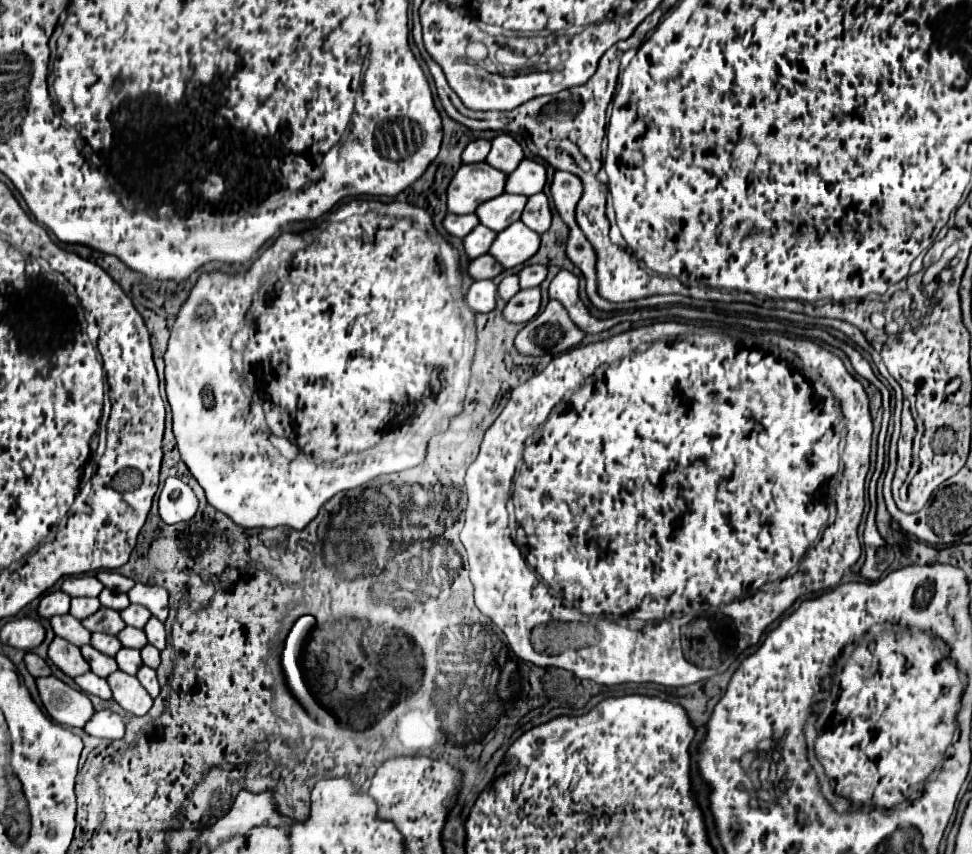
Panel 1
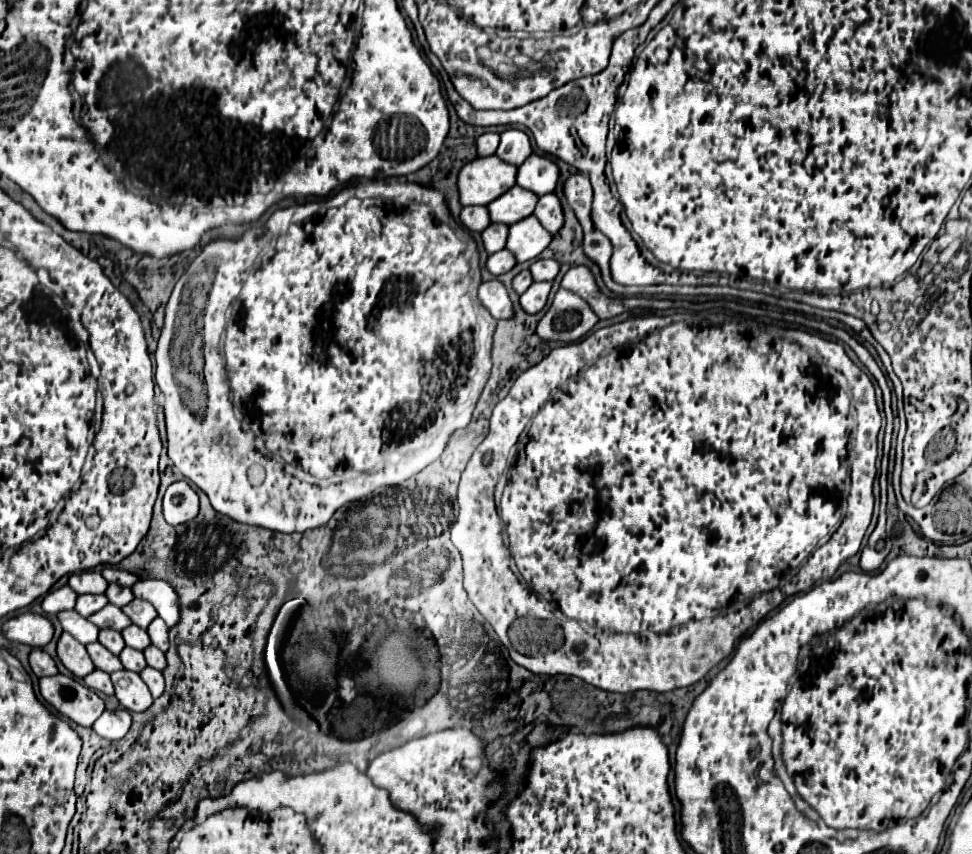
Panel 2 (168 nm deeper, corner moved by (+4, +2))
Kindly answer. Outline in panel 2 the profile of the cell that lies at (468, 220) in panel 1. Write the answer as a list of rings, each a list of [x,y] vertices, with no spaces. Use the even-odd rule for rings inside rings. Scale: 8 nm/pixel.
[[[466,206],[460,214],[460,222],[472,232],[482,232],[484,228],[490,226],[492,220],[486,206]]]

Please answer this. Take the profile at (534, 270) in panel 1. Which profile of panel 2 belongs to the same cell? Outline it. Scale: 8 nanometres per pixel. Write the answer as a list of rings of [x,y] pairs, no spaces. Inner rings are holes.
[[[536,260],[530,266],[530,272],[532,272],[532,276],[534,276],[536,282],[554,280],[556,274],[560,272],[560,262],[556,262],[556,260]]]

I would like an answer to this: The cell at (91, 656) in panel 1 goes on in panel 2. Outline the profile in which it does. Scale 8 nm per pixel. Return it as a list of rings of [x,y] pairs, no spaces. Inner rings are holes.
[[[100,642],[88,644],[86,648],[88,648],[90,658],[92,658],[92,662],[96,664],[96,668],[98,668],[98,670],[104,670],[104,672],[112,674],[112,672],[116,672],[116,670],[122,670],[122,668],[124,668],[124,666],[122,666],[122,662],[120,662],[120,658],[118,658],[118,656],[114,656],[110,650],[106,650]]]

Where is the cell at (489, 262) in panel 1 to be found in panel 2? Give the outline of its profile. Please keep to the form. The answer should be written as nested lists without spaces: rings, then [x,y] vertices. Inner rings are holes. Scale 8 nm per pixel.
[[[504,248],[504,250],[496,252],[496,254],[492,254],[492,256],[488,258],[486,266],[488,266],[488,270],[490,270],[492,274],[500,276],[500,274],[506,274],[508,270],[512,270],[512,268],[516,266],[516,258],[512,258],[512,252],[508,252],[508,250]]]

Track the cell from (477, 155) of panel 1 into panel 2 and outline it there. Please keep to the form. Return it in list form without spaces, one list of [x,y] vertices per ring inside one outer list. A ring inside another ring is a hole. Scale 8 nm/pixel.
[[[482,134],[478,138],[478,156],[492,156],[500,144],[500,134]]]

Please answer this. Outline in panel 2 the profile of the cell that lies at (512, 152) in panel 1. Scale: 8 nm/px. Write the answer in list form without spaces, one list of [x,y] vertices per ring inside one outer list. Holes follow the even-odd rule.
[[[506,130],[500,134],[500,146],[496,150],[496,156],[502,160],[520,166],[528,156],[532,154],[532,144],[528,134],[522,130]]]

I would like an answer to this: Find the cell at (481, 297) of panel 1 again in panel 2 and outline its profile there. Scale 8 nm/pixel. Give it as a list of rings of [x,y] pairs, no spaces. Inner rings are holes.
[[[490,280],[480,286],[478,298],[490,310],[490,314],[498,320],[514,318],[514,306],[508,296],[508,288],[500,280]]]

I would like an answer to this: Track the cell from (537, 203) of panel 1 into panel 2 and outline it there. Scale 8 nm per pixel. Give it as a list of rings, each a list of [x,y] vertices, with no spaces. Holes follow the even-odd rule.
[[[546,194],[538,200],[538,206],[534,210],[534,216],[538,216],[538,220],[542,222],[542,226],[556,234],[562,226],[564,226],[564,212],[562,212],[562,204],[560,198],[556,194]]]

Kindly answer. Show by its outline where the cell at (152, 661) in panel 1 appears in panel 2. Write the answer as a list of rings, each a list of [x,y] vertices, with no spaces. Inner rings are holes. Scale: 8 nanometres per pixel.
[[[148,646],[148,648],[144,650],[144,656],[146,656],[148,666],[152,666],[152,668],[156,668],[156,670],[164,670],[164,668],[166,668],[166,656],[164,656],[164,652],[162,652],[160,648]]]

